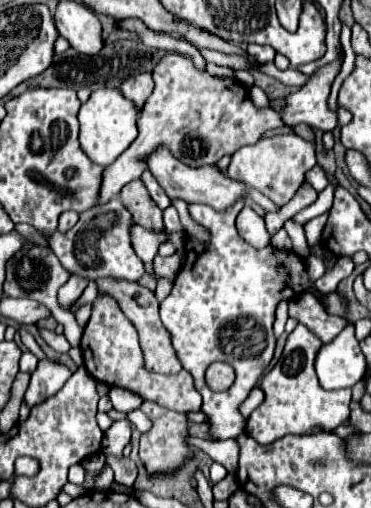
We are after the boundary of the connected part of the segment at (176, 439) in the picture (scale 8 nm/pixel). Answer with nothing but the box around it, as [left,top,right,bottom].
[139,403,192,475]

